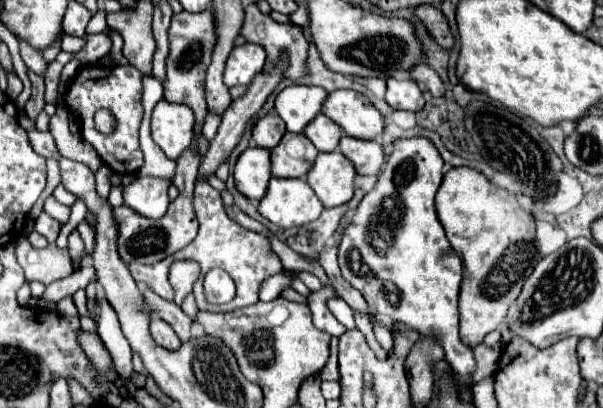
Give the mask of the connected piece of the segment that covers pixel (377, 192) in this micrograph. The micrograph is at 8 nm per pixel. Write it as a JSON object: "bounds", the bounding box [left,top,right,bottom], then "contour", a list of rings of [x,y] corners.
{"bounds":[339,137,475,387],"contour":[[[425,137],[397,139],[393,141],[393,153],[387,157],[383,171],[379,175],[377,185],[369,191],[349,227],[343,233],[339,245],[339,267],[343,277],[361,291],[365,301],[383,317],[399,321],[411,329],[417,329],[421,335],[437,335],[439,343],[445,349],[445,361],[461,375],[461,383],[465,387],[473,387],[475,373],[475,357],[469,347],[465,347],[459,339],[459,311],[457,311],[457,295],[461,283],[461,259],[459,257],[441,257],[441,251],[451,249],[451,243],[445,237],[445,231],[435,215],[433,199],[443,181],[443,159],[435,145]]]}

